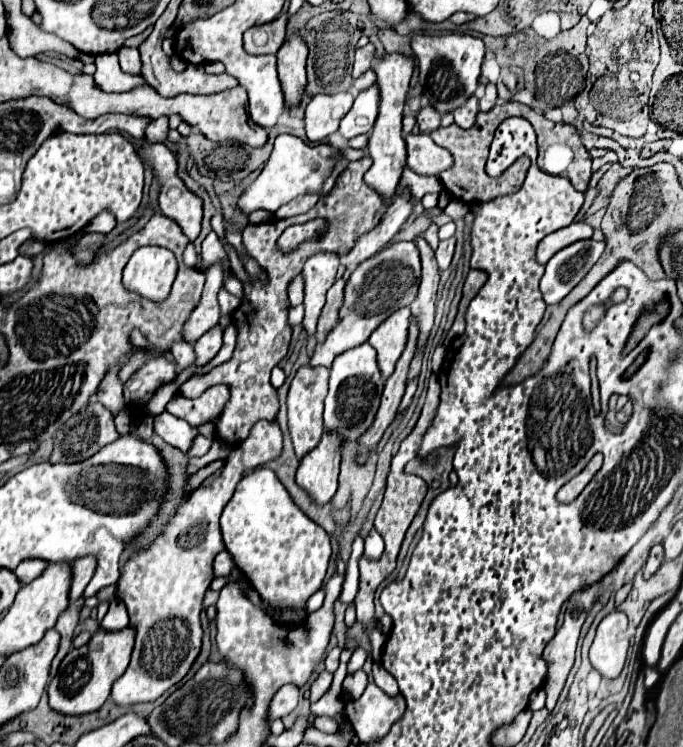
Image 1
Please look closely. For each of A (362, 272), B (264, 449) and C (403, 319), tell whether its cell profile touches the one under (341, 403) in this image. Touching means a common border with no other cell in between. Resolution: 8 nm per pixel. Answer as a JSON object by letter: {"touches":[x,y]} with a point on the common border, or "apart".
{"A":{"touches":[345,351]},"B":"apart","C":{"touches":[376,360]}}

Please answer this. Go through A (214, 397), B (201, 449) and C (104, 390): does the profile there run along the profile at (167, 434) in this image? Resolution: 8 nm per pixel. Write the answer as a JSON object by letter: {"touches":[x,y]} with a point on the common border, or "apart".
{"A":{"touches":[181,418]},"B":{"touches":[192,443]},"C":"apart"}

